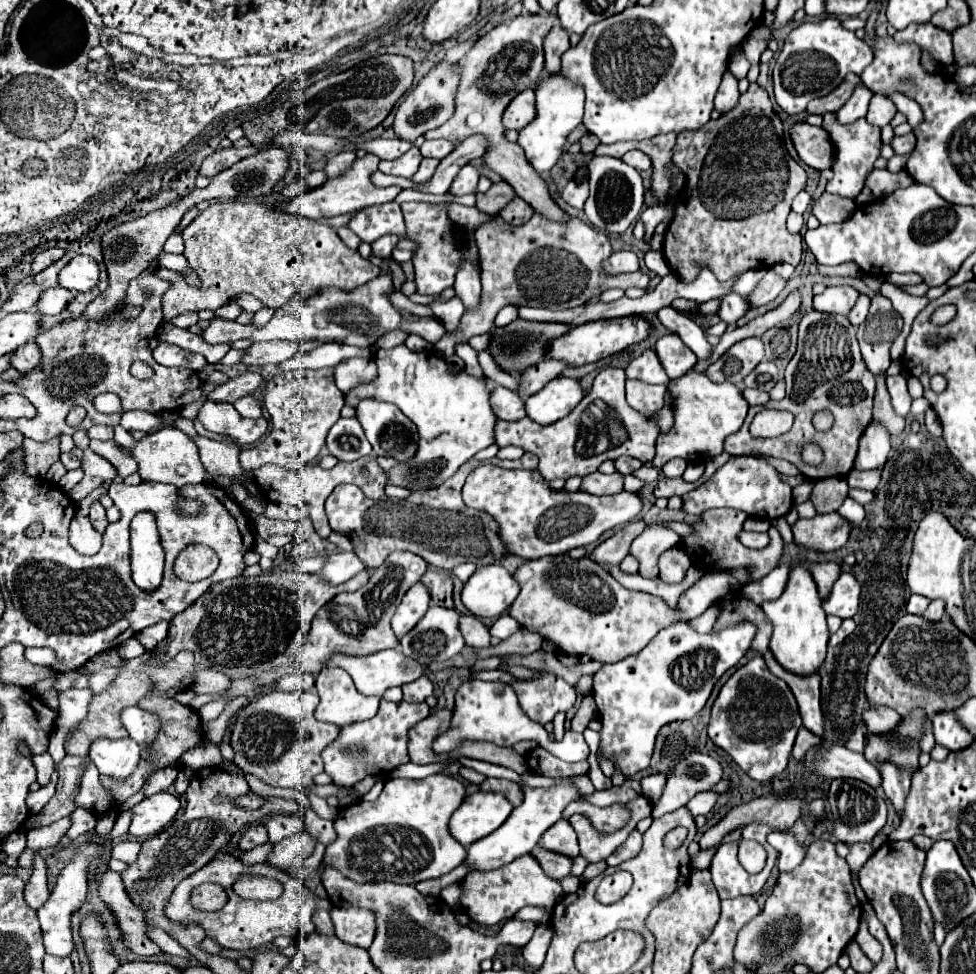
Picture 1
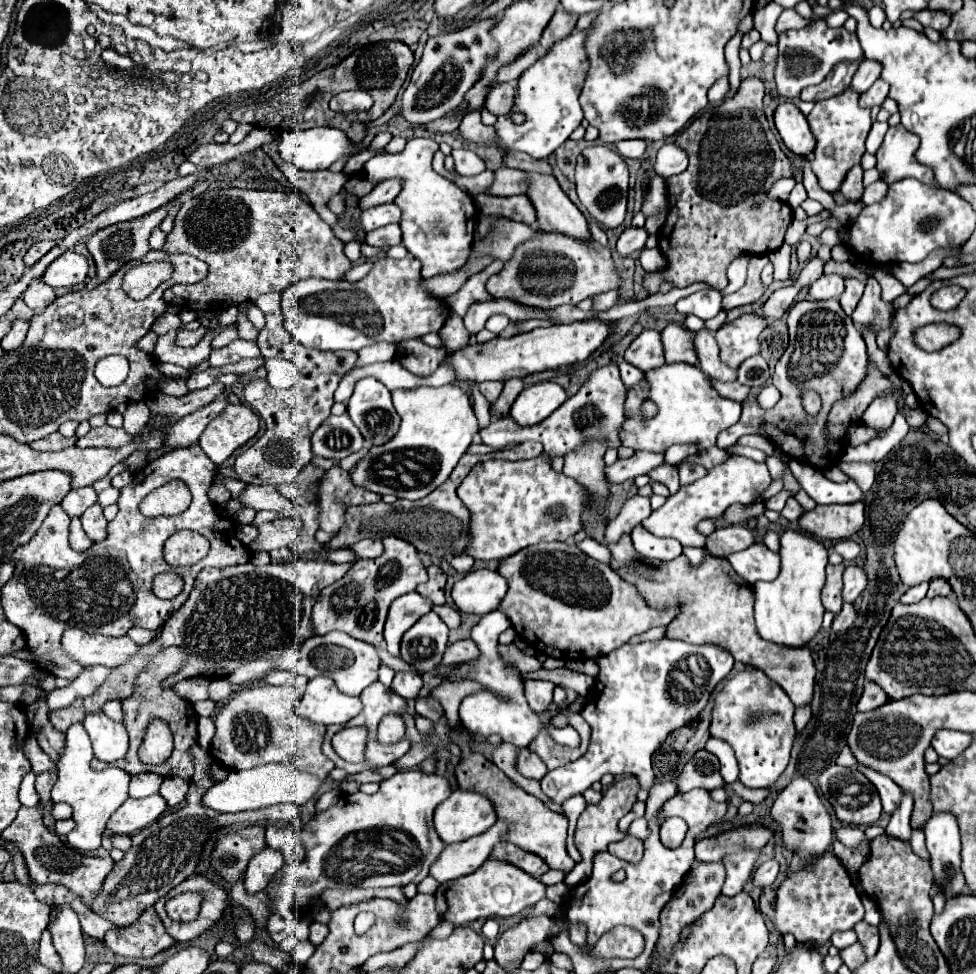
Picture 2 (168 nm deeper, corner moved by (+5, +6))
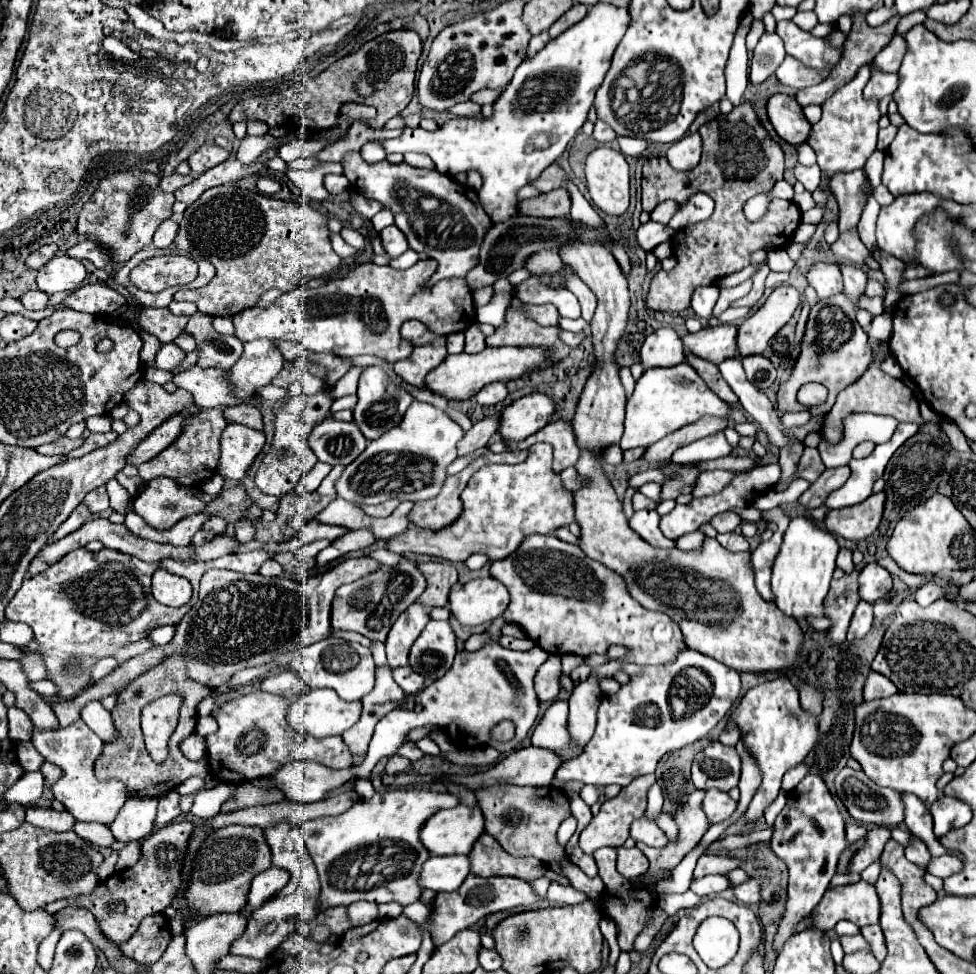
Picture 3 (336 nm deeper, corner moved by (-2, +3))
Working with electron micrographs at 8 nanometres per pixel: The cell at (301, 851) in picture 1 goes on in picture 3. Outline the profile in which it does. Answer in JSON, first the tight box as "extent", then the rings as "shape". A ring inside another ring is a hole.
{"extent":[247,867,289,909],"shape":[[[269,867],[267,871],[261,871],[251,881],[251,889],[249,889],[249,895],[247,895],[249,905],[253,909],[261,907],[267,899],[277,895],[285,887],[287,881],[289,881],[289,873],[279,869],[279,867]]]}

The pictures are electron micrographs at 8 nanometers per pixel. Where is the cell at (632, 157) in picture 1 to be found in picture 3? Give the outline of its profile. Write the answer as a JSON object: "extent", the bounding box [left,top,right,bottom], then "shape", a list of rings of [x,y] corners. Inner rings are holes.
{"extent":[619,137,647,157],"shape":[[[619,137],[619,147],[623,155],[629,157],[639,157],[645,149],[647,149],[647,141],[645,139],[627,139],[627,137]]]}

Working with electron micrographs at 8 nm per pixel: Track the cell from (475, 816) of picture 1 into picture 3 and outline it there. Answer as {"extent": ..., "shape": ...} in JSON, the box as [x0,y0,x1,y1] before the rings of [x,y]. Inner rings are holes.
{"extent":[423,805,485,855],"shape":[[[457,805],[435,813],[423,825],[423,845],[435,855],[471,853],[475,841],[485,833],[485,819],[479,807]]]}

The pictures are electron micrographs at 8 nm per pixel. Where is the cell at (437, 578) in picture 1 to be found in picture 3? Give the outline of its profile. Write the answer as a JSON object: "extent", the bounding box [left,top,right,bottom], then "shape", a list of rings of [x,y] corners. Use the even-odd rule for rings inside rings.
{"extent":[417,561,457,607],"shape":[[[447,561],[421,563],[419,569],[427,579],[427,589],[417,601],[425,607],[447,607],[451,587],[457,583],[457,569]]]}

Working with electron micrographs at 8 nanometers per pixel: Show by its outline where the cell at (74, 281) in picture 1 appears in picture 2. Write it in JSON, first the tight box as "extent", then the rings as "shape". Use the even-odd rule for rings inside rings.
{"extent":[40,252,88,288],"shape":[[[64,252],[62,256],[58,256],[48,270],[44,272],[44,278],[40,278],[44,284],[52,286],[52,288],[60,288],[60,286],[76,286],[82,284],[88,276],[88,262],[82,254],[78,252]]]}

